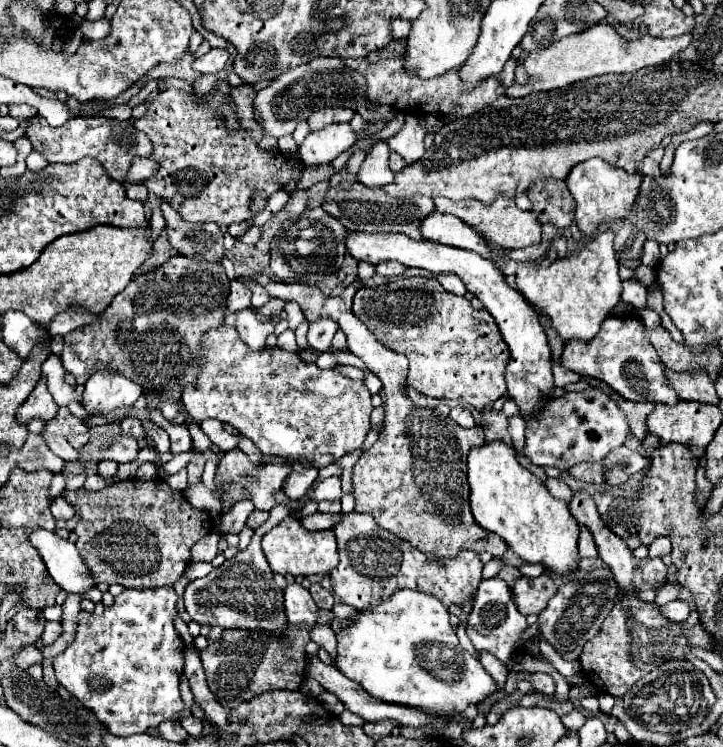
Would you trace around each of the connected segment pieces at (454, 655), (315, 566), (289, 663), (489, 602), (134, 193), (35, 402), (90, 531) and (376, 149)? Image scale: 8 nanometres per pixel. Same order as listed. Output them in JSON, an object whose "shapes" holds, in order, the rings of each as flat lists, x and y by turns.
{"shapes":[[[400,589,392,597,376,601,372,609,356,611,356,615,350,619,350,625,336,633,336,639,338,639,336,667,346,677,360,683,364,691,368,691,372,697,386,703,410,705,422,711,446,715,452,711,464,711,472,703,478,705,486,695,498,691,496,683,480,665,480,661,460,647,456,631,450,623,450,613,444,607,444,603,426,593]],[[286,517,280,525,270,529,262,537,262,551,276,573,290,573,290,575,322,575,330,573,338,565,338,551,336,551,336,537,332,531,308,531,302,523,294,517]],[[288,623,286,631,280,637,264,631,226,629,218,641,208,643,208,647,200,651,208,687,214,693,214,697,228,707,238,707,242,703,248,703,252,697,274,689,298,691,304,681,306,667,304,647,308,641,310,641,308,625]],[[500,577,484,579,474,595,474,607,468,617,468,629,466,629,476,651,480,651,480,653,490,651,496,659,500,659,506,665,510,659,520,657,524,653,526,629,528,629,526,617,522,613,518,613,514,601,512,601,512,591,510,591,508,583]],[[142,181,140,183,130,183,128,189,126,189,126,195,130,199,136,199,136,201,146,201,148,199,148,189]],[[44,377,38,381,38,385,34,387,34,391,30,393,30,397,20,405,18,409,18,419,22,423,28,423,30,419,44,419,50,421,52,417,56,417,58,413,58,405,54,403]],[[128,479,102,491,64,491,64,497,80,509,82,519,88,519,88,527,78,523,74,533,78,535,76,547,96,583,120,583,124,587,136,589,172,585,190,563,190,547,212,531,212,519,208,511,194,509,186,501,184,493,172,489,164,479]],[[378,141,366,155,360,173,358,173,358,181,366,187,384,187,388,183,394,181,394,173,388,167,388,145,386,141]]]}

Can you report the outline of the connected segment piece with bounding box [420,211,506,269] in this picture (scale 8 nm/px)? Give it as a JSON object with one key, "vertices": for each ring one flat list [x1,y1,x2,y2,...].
{"vertices":[[434,211,422,221,420,231,422,231,422,237,428,241,474,251,474,253,482,255,484,259,492,261,498,269,502,269,506,263,506,259,500,251,494,251,484,241,484,237,480,237,480,233,476,233,476,229,472,229,470,225,464,225,464,221,458,221,458,217,454,217,454,215,442,215,442,213]]}

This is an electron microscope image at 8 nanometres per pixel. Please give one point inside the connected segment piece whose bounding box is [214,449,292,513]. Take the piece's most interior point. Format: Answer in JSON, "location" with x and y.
{"location":[261,481]}

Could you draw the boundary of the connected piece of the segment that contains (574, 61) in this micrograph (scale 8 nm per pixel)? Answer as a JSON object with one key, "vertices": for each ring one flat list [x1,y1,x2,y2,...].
{"vertices":[[596,23,592,29,586,29,584,33,576,33,570,37,562,37,562,41,556,41,548,45,546,49,538,49,530,53,522,67,528,73,528,83,518,83,514,81,508,89,508,97,526,97,528,93,534,91,552,91,566,87,570,83,606,75,606,73,636,73,642,67,654,67,664,61,670,61,676,53,686,49,692,43,692,33,672,37,672,39,654,39,642,33,640,39,624,43,622,37,610,27,608,23]]}

